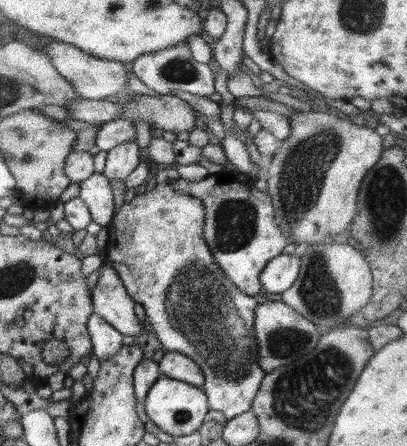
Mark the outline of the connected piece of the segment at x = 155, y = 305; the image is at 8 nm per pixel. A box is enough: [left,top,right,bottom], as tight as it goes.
[105,181,265,420]

